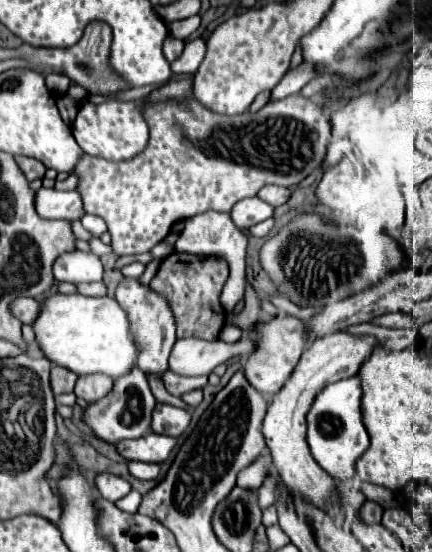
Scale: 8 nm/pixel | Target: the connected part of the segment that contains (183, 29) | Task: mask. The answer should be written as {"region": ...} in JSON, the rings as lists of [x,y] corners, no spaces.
{"region":[[[191,16],[191,18],[179,20],[179,22],[171,22],[167,28],[169,28],[171,36],[175,36],[179,40],[185,40],[185,38],[189,38],[189,34],[193,34],[199,28],[199,22],[201,22],[199,16]]]}

